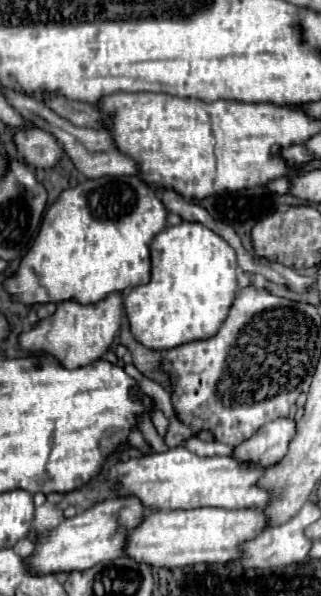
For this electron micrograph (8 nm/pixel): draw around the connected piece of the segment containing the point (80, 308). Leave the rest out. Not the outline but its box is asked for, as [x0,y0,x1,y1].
[18,293,122,369]

